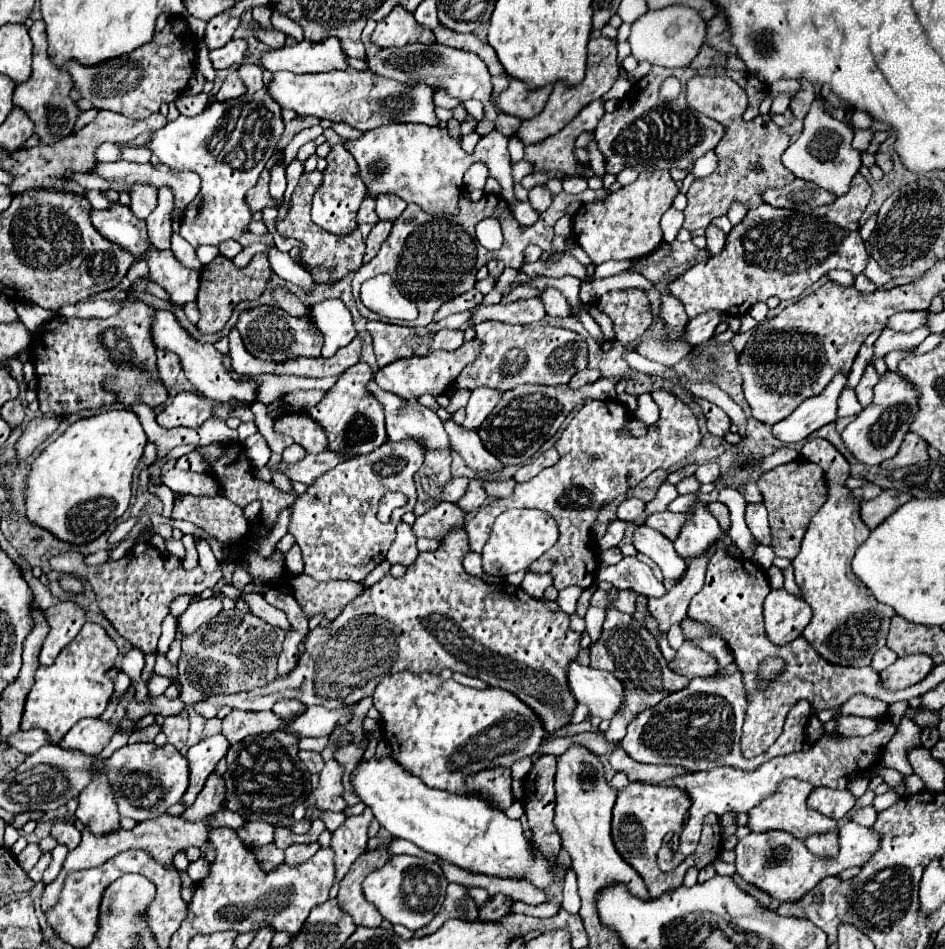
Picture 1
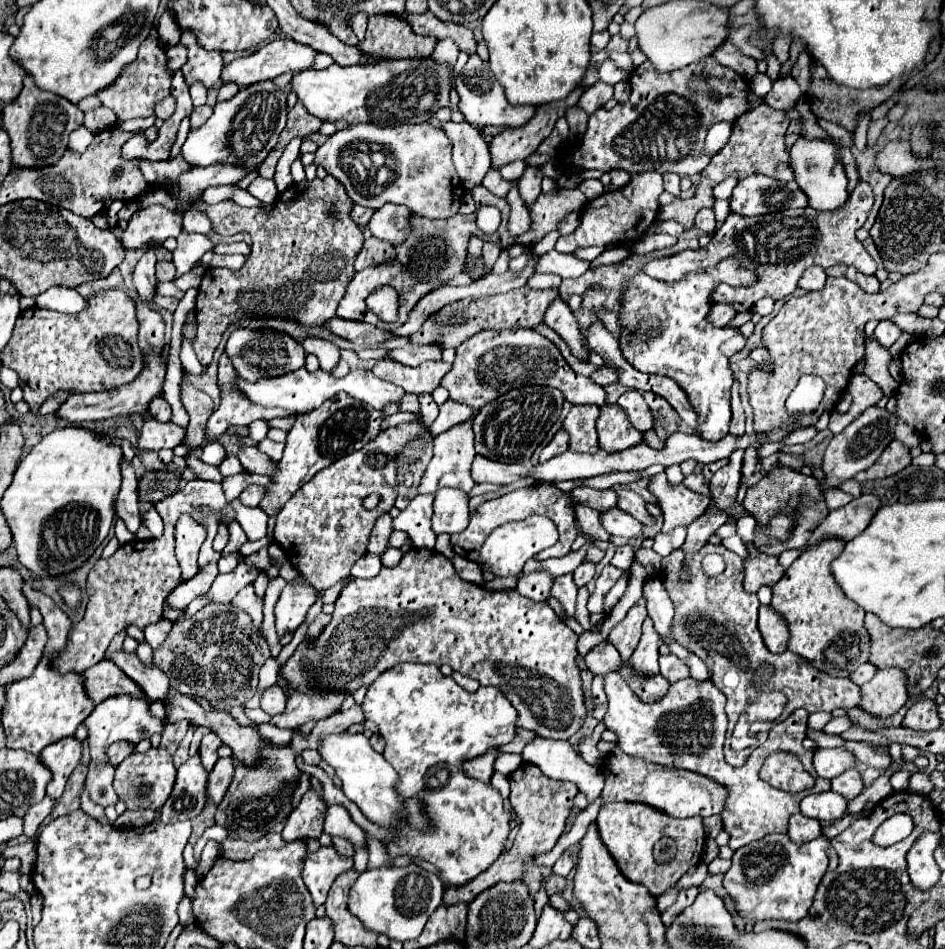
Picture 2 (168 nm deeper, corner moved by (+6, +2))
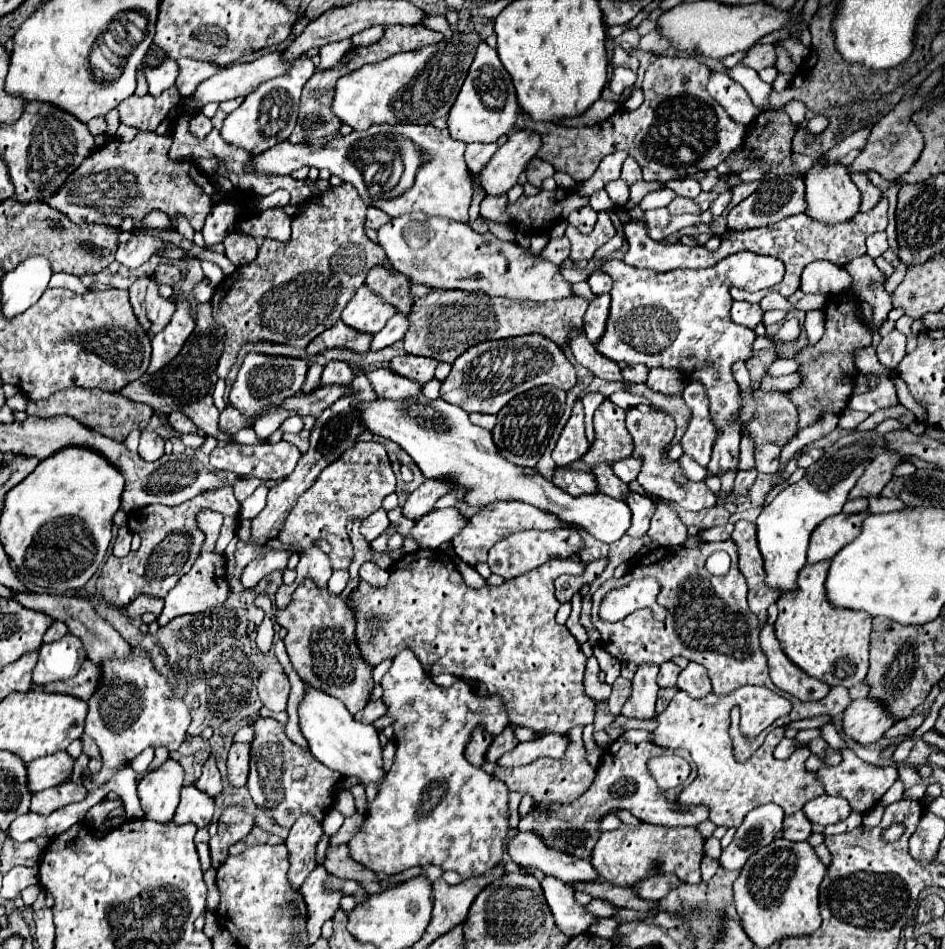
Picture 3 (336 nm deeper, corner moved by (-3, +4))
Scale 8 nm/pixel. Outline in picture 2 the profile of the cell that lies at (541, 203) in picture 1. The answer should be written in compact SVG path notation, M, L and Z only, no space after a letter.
M526 167L524 175L518 181L518 189L520 189L520 197L524 199L524 203L532 203L536 201L536 197L542 193L540 191L540 181L542 181L544 173L538 167Z

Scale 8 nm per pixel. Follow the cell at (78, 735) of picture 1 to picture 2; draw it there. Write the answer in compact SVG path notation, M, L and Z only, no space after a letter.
M66 737L64 741L58 741L56 745L48 745L44 753L38 755L38 759L50 769L52 783L48 783L46 791L50 797L58 799L62 797L64 785L70 777L70 773L76 769L82 755L82 743L74 737Z

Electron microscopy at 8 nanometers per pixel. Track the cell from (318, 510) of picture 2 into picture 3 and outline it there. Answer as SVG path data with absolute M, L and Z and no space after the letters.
M369 441L357 443L349 451L345 451L335 463L325 467L317 481L297 499L295 507L291 509L283 529L279 531L277 539L291 551L307 551L317 541L327 541L331 545L329 559L333 571L347 571L353 563L353 545L347 535L347 521L349 519L367 519L375 513L383 499L395 493L395 473L391 469L387 449L383 443Z

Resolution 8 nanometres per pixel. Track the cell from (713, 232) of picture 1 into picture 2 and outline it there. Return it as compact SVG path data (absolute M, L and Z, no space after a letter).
M702 209L694 219L694 227L702 229L706 235L710 235L714 231L714 211L712 209Z

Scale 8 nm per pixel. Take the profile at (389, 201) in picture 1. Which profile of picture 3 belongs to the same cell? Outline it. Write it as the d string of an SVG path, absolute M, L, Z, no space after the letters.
M421 211L391 219L379 231L379 245L385 249L391 265L409 275L413 283L425 283L433 289L481 291L491 297L511 297L527 301L553 301L573 295L571 283L549 261L537 261L537 255L523 251L517 243L501 241L493 233L479 235L467 223L429 217Z

